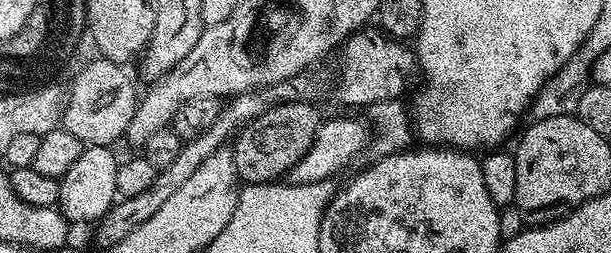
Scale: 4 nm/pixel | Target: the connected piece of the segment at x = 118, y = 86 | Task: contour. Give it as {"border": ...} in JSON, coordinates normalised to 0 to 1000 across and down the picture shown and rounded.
{"border":[[[154,221],[128,296],[123,289],[113,328],[111,411],[101,423],[100,510],[118,522],[118,538],[124,538],[124,553],[141,577],[185,581],[191,545],[205,549],[206,510],[209,490],[216,490],[216,458],[229,383],[229,356],[219,344],[206,277],[201,249]]]}

